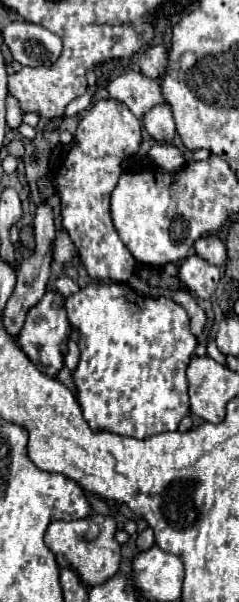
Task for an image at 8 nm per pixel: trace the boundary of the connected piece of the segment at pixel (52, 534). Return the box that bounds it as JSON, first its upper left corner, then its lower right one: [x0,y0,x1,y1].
[45,514,119,585]

